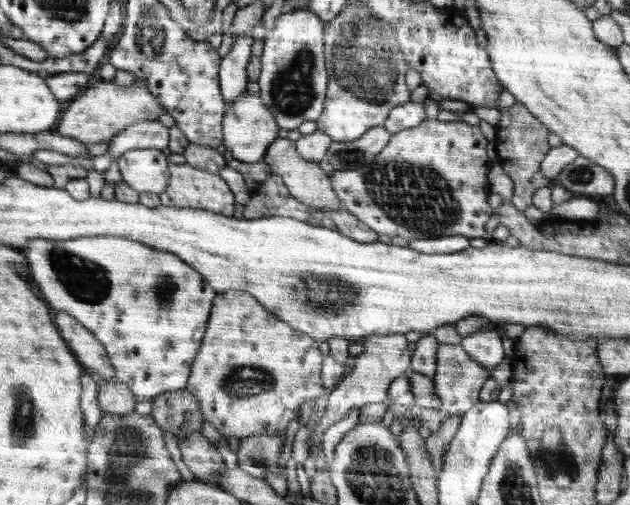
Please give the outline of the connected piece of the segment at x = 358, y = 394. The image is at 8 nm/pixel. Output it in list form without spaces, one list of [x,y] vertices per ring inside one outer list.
[[[396,333],[390,335],[367,335],[359,341],[363,351],[355,356],[354,366],[346,371],[337,382],[337,385],[328,392],[328,406],[324,411],[324,416],[315,429],[310,432],[308,444],[308,457],[318,458],[318,453],[322,453],[323,435],[327,428],[342,421],[352,408],[363,407],[374,403],[388,404],[388,389],[391,382],[398,376],[410,371],[412,351],[408,349],[408,340],[403,334]]]

